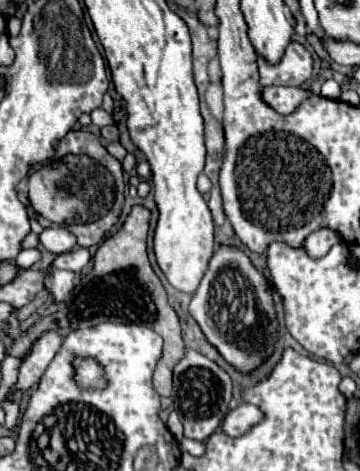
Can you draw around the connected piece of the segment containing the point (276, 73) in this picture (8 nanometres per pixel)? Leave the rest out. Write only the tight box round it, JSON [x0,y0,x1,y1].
[257,41,313,87]

